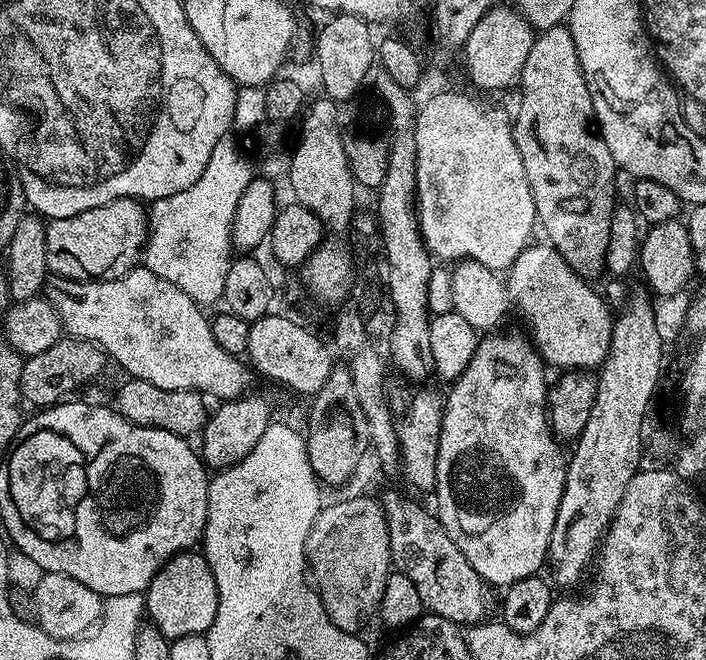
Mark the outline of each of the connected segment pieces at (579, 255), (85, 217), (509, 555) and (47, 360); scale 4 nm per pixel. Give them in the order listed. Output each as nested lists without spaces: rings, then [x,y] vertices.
[[[567,26],[558,28],[543,29],[533,39],[530,46],[530,54],[526,57],[526,66],[522,66],[522,74],[518,81],[518,89],[520,88],[520,109],[517,110],[516,116],[514,112],[514,127],[512,137],[516,139],[518,146],[518,154],[522,154],[522,166],[526,166],[526,174],[530,182],[530,190],[534,194],[534,206],[536,207],[536,219],[538,221],[539,231],[545,232],[547,243],[552,245],[554,250],[558,250],[558,254],[562,254],[565,262],[573,268],[573,270],[589,282],[596,282],[600,275],[605,275],[606,269],[606,246],[610,246],[610,222],[614,210],[618,207],[616,200],[616,176],[618,177],[618,169],[614,158],[610,158],[610,150],[606,150],[606,142],[590,127],[590,117],[592,116],[592,99],[590,98],[590,90],[586,86],[586,78],[582,74],[582,66],[578,62],[578,54],[574,46],[574,40]]]
[[[118,198],[114,202],[106,202],[106,206],[98,206],[86,210],[82,214],[74,214],[74,218],[62,218],[61,220],[48,220],[46,224],[46,266],[52,276],[64,276],[68,280],[113,280],[131,272],[141,263],[144,254],[144,243],[148,240],[148,222],[150,216],[145,205],[138,200],[130,198]]]
[[[503,332],[485,335],[477,343],[474,358],[470,358],[470,366],[466,366],[462,375],[449,387],[452,389],[446,392],[442,430],[438,442],[438,470],[436,471],[434,489],[434,497],[436,496],[434,512],[440,517],[440,524],[446,530],[446,534],[450,534],[450,538],[456,543],[458,550],[462,550],[462,554],[466,554],[466,562],[470,562],[470,566],[474,566],[474,570],[478,570],[480,577],[490,586],[496,586],[496,584],[509,586],[518,583],[520,579],[528,579],[537,575],[541,571],[539,568],[545,567],[550,546],[550,534],[554,530],[554,518],[558,514],[558,502],[562,500],[562,490],[566,486],[566,470],[568,469],[565,453],[560,453],[561,445],[548,426],[546,397],[549,385],[544,384],[546,365],[541,360],[535,344],[527,335],[515,336],[512,332]]]
[[[61,338],[50,346],[50,350],[42,350],[42,354],[27,357],[22,366],[22,386],[20,392],[29,405],[37,404],[37,409],[51,408],[71,397],[75,388],[96,380],[104,372],[106,357],[101,348],[89,340]]]

